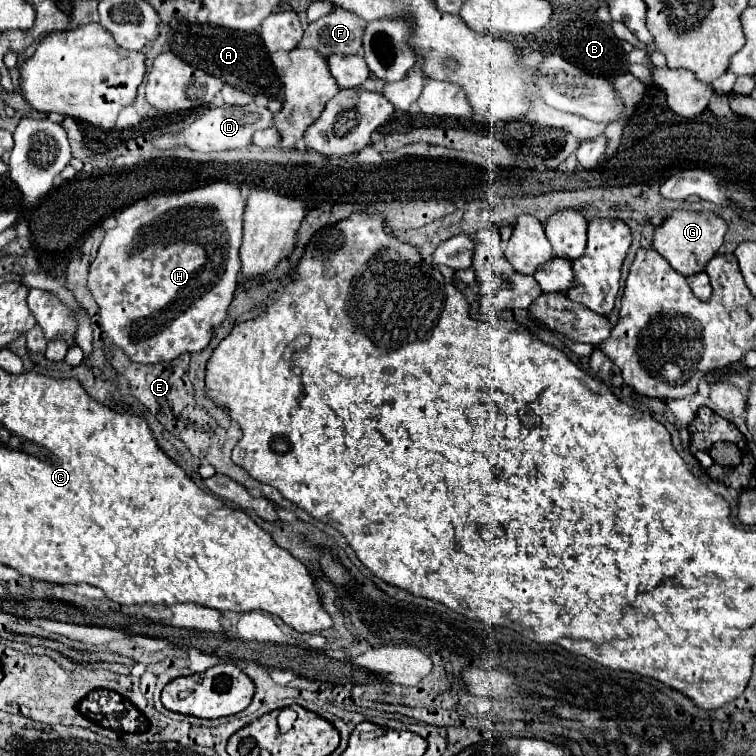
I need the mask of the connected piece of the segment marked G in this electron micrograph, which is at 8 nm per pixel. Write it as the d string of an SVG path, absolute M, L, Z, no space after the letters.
M673 210L669 218L661 226L655 228L655 238L653 238L653 248L683 276L697 274L705 270L705 264L715 256L715 252L723 244L723 234L725 234L725 220L711 210Z

